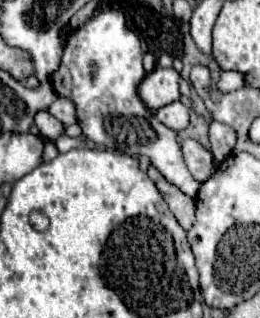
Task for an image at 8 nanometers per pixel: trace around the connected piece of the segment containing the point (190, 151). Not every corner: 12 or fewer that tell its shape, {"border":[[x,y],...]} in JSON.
{"border":[[182,139],[182,155],[196,181],[216,171],[214,155],[194,139]]}

